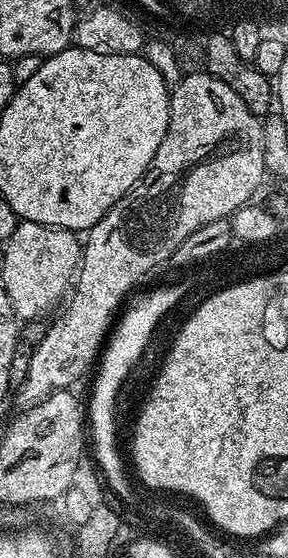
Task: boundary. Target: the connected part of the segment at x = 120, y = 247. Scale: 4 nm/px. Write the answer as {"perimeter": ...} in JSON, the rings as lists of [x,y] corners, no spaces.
{"perimeter":[[[206,71],[196,75],[184,74],[171,91],[169,125],[161,145],[157,145],[150,171],[139,178],[137,185],[133,185],[133,189],[129,189],[129,193],[125,193],[101,221],[91,226],[82,240],[81,266],[66,300],[67,308],[52,321],[51,328],[40,337],[39,343],[34,344],[29,371],[17,389],[22,406],[32,407],[53,393],[74,388],[74,383],[87,370],[88,374],[98,360],[125,300],[136,290],[135,282],[145,278],[154,267],[163,262],[166,264],[185,237],[205,225],[226,220],[240,207],[246,207],[252,202],[254,195],[251,194],[258,189],[262,179],[265,179],[263,119],[253,114],[249,105],[245,105],[225,81]]]}

